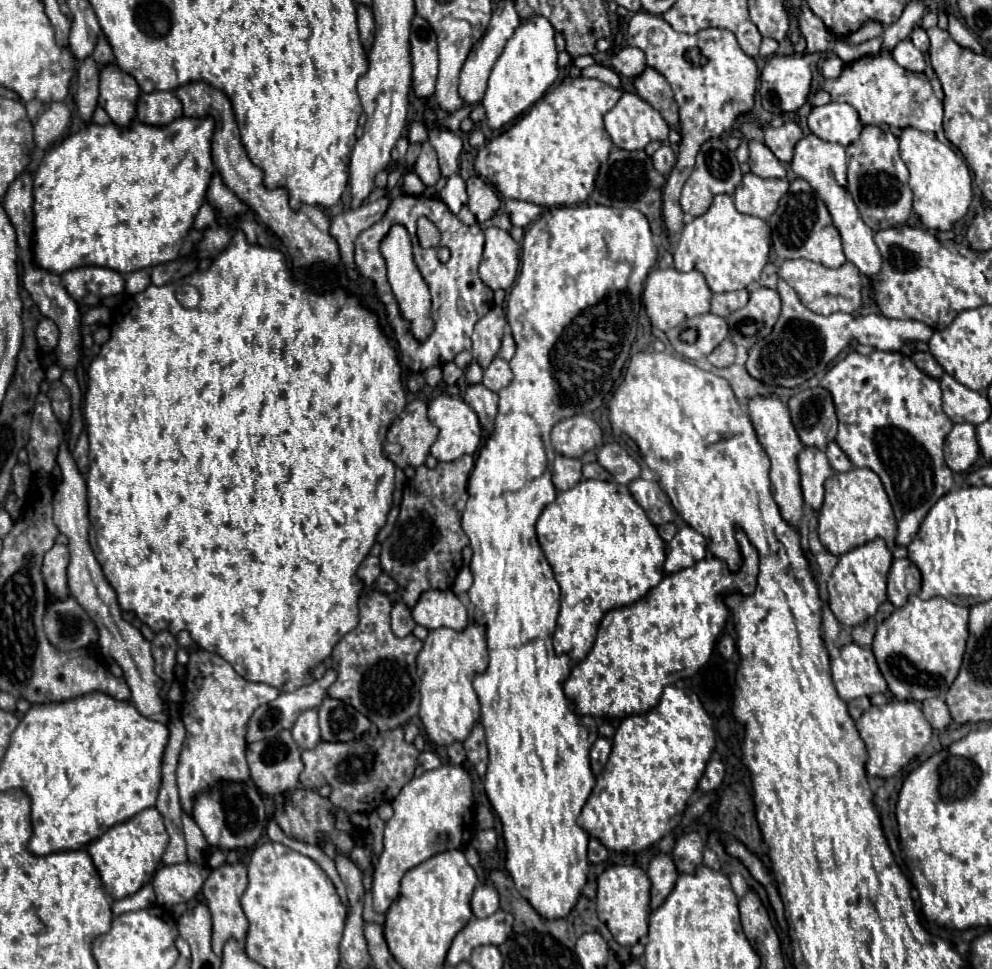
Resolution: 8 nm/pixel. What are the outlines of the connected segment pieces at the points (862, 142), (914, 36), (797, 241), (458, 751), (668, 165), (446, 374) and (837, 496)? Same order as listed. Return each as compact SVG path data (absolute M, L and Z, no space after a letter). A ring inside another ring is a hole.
M867 125L863 127L861 137L847 147L847 159L847 191L853 197L865 225L879 231L905 223L911 215L911 189L907 185L909 171L899 153L899 139L891 131Z
M915 27L913 33L911 33L911 41L913 41L913 45L915 45L919 51L923 51L923 53L929 51L929 37L927 37L925 29Z
M795 179L789 185L789 191L781 197L777 211L769 219L773 231L773 247L779 259L811 259L825 267L841 267L847 259L841 247L841 235L831 221L827 205L811 189L805 179Z
M453 743L447 747L447 753L449 753L449 759L453 765L463 765L465 763L465 749L461 743Z
M661 145L655 153L653 153L653 163L655 163L655 169L667 177L675 165L675 153L669 145Z
M447 363L443 367L443 382L447 385L455 385L463 377L463 369L457 367L455 363Z
M851 469L847 473L835 473L825 483L825 501L819 511L819 539L823 547L833 555L843 555L873 539L885 539L887 547L895 547L897 523L883 489L881 479L871 469Z

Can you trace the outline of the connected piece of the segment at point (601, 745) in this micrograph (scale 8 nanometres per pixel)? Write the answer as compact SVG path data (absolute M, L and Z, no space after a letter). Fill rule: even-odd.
M599 737L591 747L591 769L593 769L595 775L599 775L601 769L605 767L609 753L611 753L611 739Z

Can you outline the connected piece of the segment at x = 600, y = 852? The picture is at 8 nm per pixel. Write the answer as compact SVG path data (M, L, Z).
M589 839L589 861L591 863L601 863L607 857L609 857L609 851L597 839Z

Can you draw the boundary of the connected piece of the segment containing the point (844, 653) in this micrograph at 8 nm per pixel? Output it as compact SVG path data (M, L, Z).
M857 643L841 647L841 655L831 661L831 673L835 689L843 701L887 691L887 683L877 667L873 651L863 649Z

